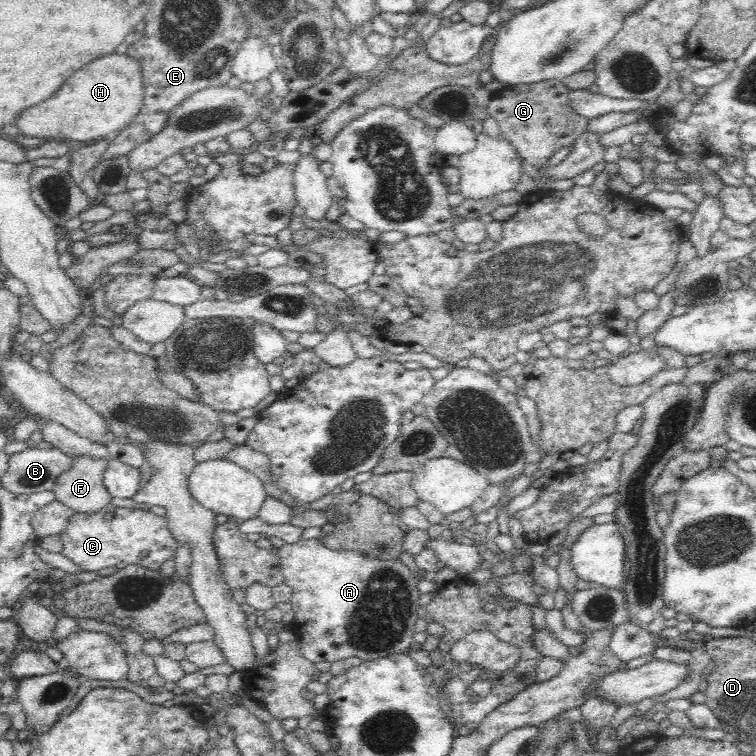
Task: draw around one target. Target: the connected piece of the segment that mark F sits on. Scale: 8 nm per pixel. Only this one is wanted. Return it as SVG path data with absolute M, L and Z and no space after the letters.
M71 456L71 468L58 476L53 494L76 513L90 514L109 505L110 494L103 484L109 458Z

